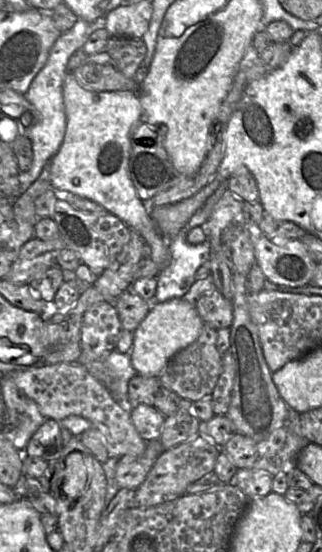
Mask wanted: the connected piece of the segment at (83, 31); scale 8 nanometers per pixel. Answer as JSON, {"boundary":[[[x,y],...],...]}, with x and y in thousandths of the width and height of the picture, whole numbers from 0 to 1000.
{"boundary":[[[326,31],[307,33],[295,40],[242,34],[233,45],[217,54],[193,60],[168,78],[140,118],[115,132],[78,170],[87,183],[112,196],[118,216],[96,232],[90,246],[102,270],[99,299],[84,312],[65,313],[59,324],[62,333],[68,333],[68,350],[121,322],[134,306],[152,297],[155,288],[183,272],[199,252],[208,212],[199,190],[196,150],[211,130],[211,111],[227,96],[264,80],[295,54],[320,49],[326,49]]]}

